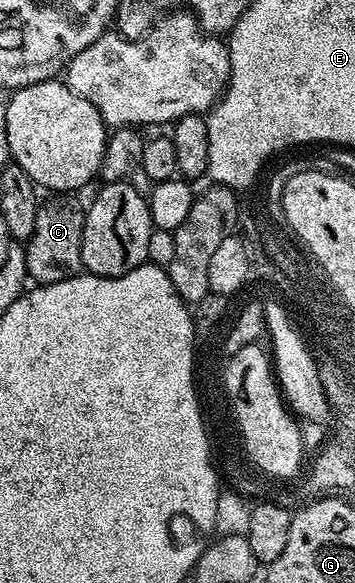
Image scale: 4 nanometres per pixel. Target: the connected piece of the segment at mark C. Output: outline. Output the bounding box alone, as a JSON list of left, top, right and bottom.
[24,196,86,286]

